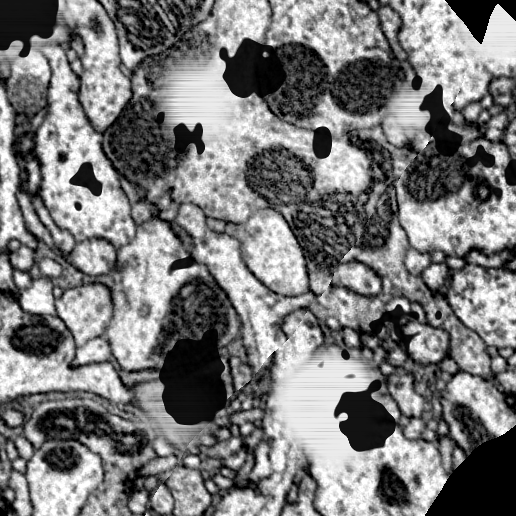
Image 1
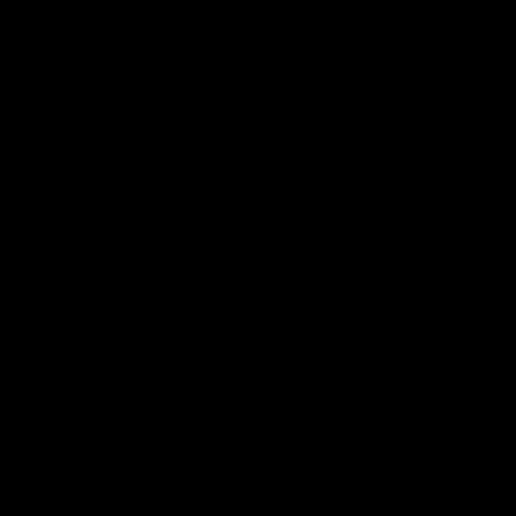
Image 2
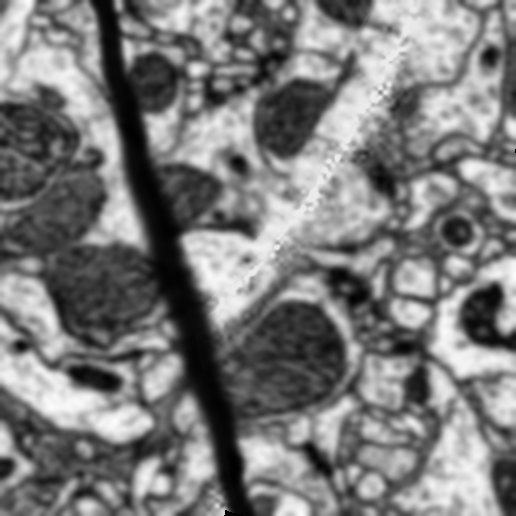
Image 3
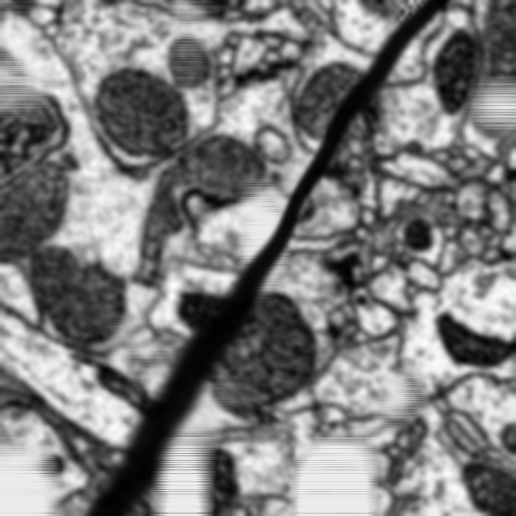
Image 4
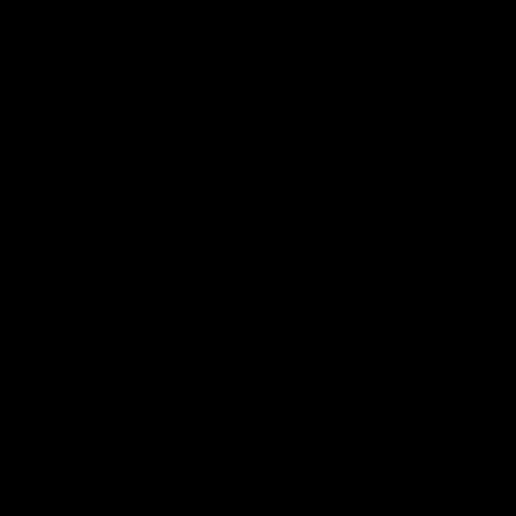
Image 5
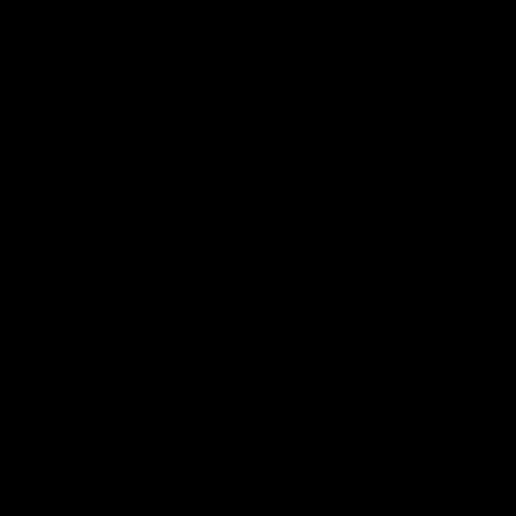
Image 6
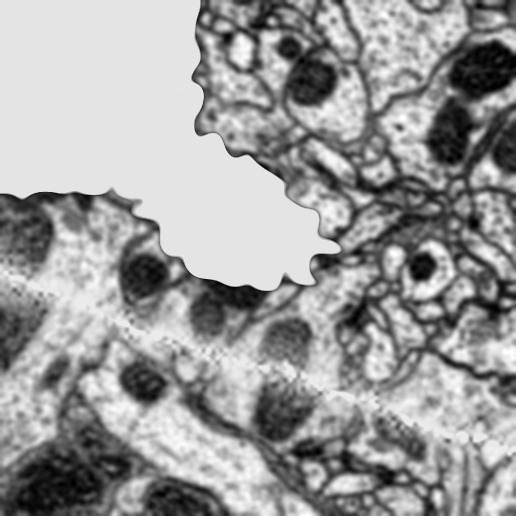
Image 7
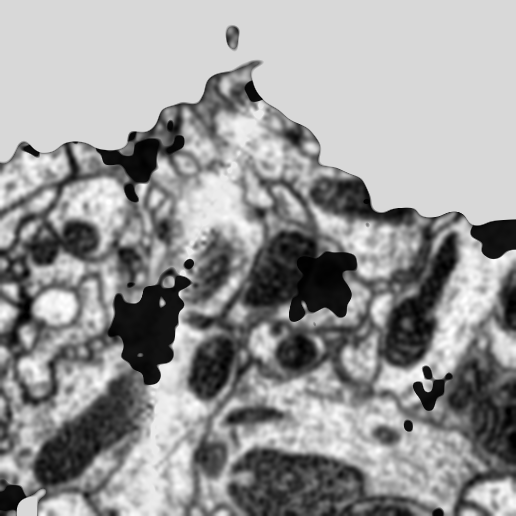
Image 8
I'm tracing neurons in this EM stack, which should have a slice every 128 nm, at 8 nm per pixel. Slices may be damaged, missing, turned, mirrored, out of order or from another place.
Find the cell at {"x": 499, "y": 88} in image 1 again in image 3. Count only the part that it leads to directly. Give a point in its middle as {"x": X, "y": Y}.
{"x": 240, "y": 24}

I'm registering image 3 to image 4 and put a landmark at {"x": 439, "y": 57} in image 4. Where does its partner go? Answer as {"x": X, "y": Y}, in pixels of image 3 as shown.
{"x": 472, "y": 54}

